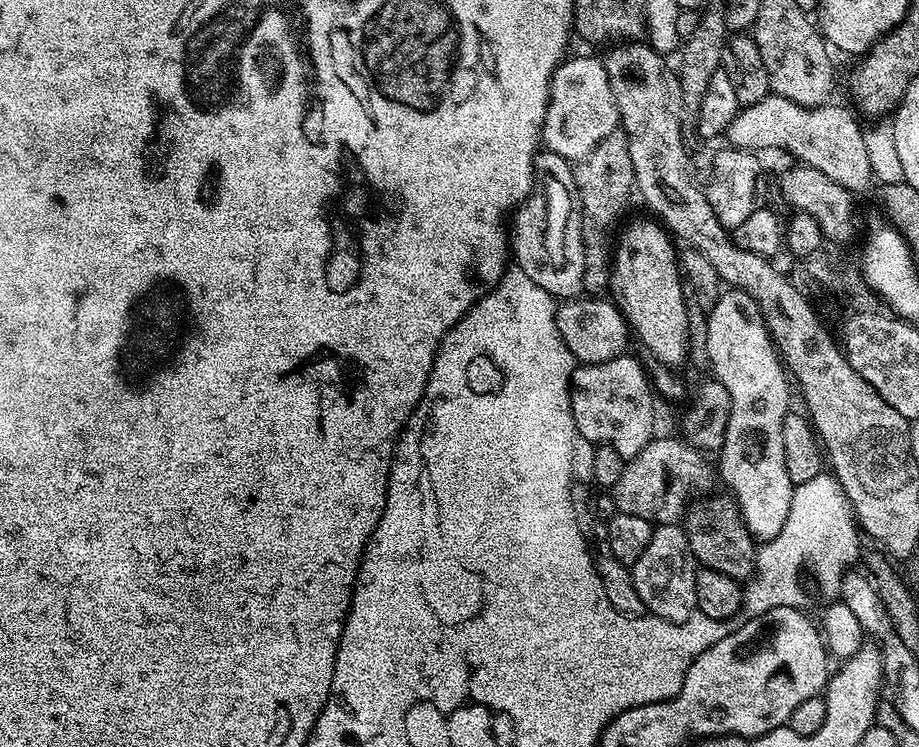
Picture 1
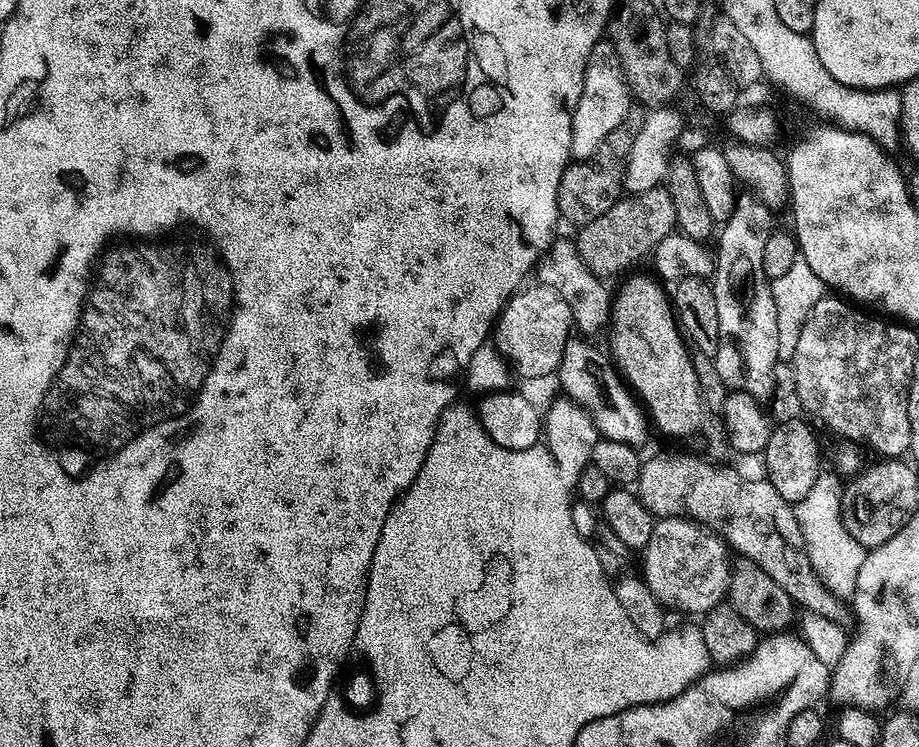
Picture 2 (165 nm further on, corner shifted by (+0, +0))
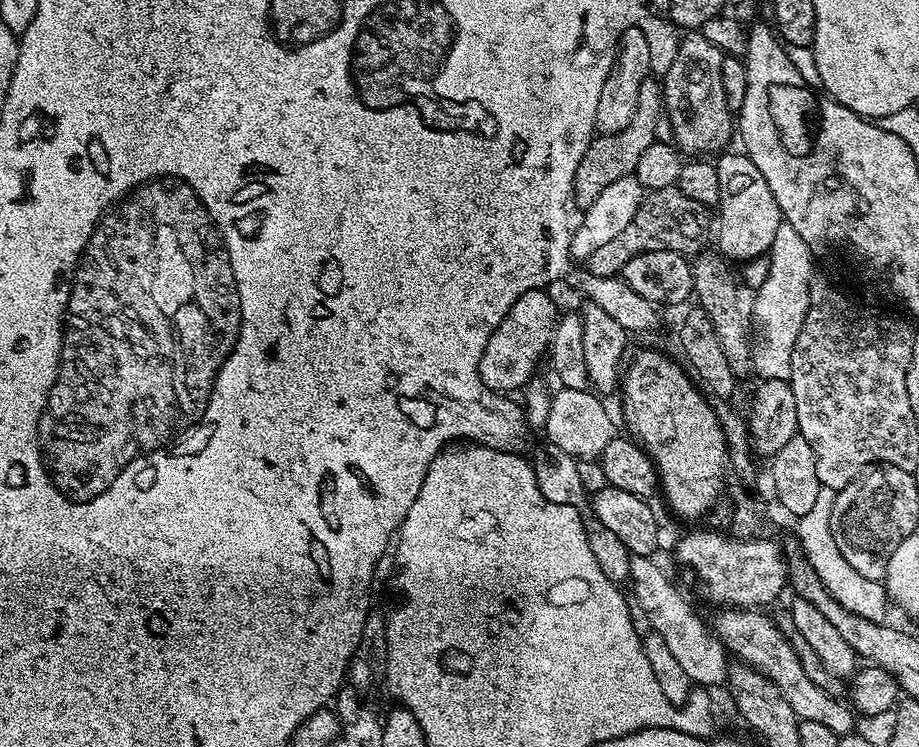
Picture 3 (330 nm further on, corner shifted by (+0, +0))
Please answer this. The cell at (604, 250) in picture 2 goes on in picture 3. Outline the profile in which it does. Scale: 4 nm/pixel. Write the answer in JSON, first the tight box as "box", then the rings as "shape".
{"box":[586,186,708,277],"shape":[[[673,186],[656,191],[649,191],[644,200],[638,206],[638,214],[626,225],[626,230],[622,234],[616,235],[610,242],[605,242],[586,261],[586,268],[595,275],[604,277],[619,277],[623,273],[624,267],[629,264],[638,254],[643,252],[653,252],[654,250],[674,250],[685,254],[695,254],[705,247],[704,235],[708,232],[708,212],[704,206],[698,207],[686,194],[680,192],[679,187]]]}

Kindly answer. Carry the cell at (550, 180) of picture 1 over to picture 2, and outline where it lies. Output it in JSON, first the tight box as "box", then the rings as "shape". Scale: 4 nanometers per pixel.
{"box":[538,239,614,338],"shape":[[[553,239],[547,251],[540,257],[538,263],[539,283],[547,286],[550,290],[557,292],[566,302],[566,306],[570,306],[572,318],[577,329],[580,328],[585,337],[592,338],[592,335],[599,330],[600,327],[609,323],[612,314],[612,302],[614,299],[611,291],[607,292],[605,281],[598,279],[594,274],[590,274],[590,270],[586,266],[586,262],[582,262],[582,258],[576,249],[575,239],[560,240]]]}

